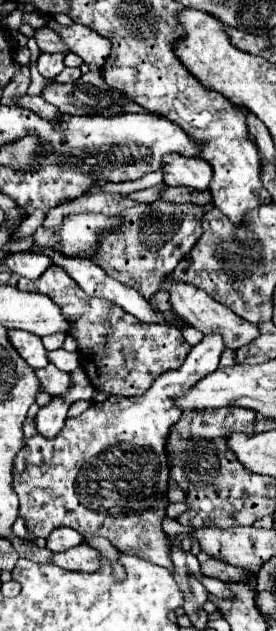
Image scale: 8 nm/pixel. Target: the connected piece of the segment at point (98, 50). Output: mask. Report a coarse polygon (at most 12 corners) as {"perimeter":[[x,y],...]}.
{"perimeter":[[80,23],[48,27],[68,51],[84,59],[90,71],[102,69],[110,41]]}

